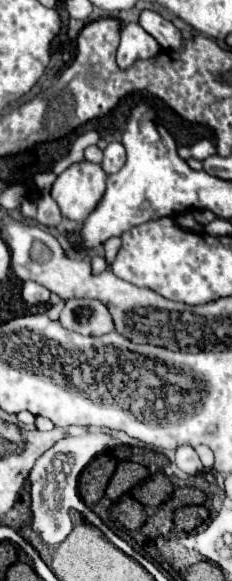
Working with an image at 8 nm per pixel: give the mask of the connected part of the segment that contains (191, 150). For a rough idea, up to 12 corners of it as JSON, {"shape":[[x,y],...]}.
{"shape":[[210,140],[182,146],[178,154],[206,160],[216,152]]}

